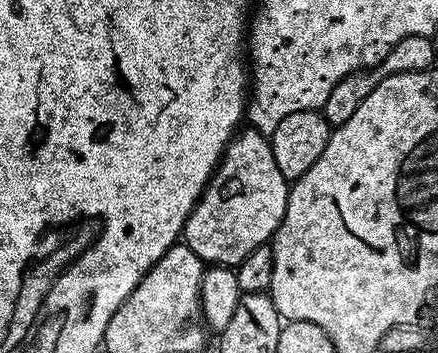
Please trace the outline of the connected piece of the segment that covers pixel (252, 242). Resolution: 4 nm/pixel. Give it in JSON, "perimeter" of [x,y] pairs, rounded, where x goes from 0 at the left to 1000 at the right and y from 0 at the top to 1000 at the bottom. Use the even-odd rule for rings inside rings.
{"perimeter":[[[564,360],[546,371],[516,416],[516,433],[470,518],[461,558],[447,572],[434,615],[425,620],[420,688],[473,751],[541,754],[568,714],[584,708],[623,671],[626,654],[648,618],[660,547],[662,521],[648,504],[648,493],[639,493],[630,448],[621,448],[614,394],[596,385],[582,363]]]}

